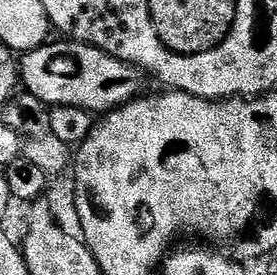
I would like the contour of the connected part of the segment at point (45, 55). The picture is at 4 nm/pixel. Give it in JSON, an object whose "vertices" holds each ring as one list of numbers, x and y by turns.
{"vertices":[[61,39,59,43,54,41,39,46,35,50,24,52,19,59,20,82,37,99,47,106,85,108,89,113,106,113,140,98,145,92,146,72,131,63,125,63,97,49,88,43,79,43,75,40]]}

